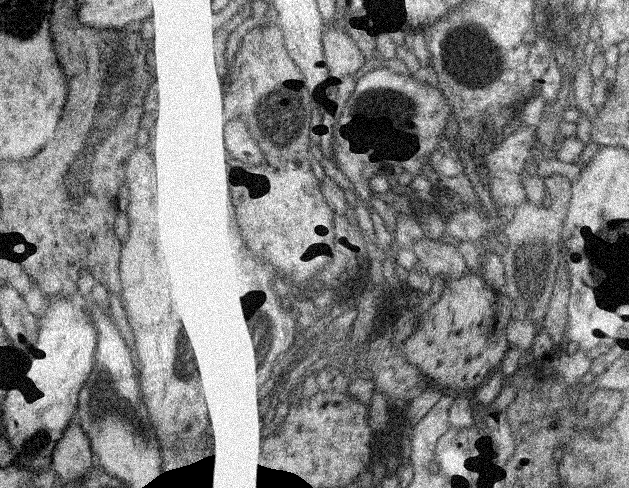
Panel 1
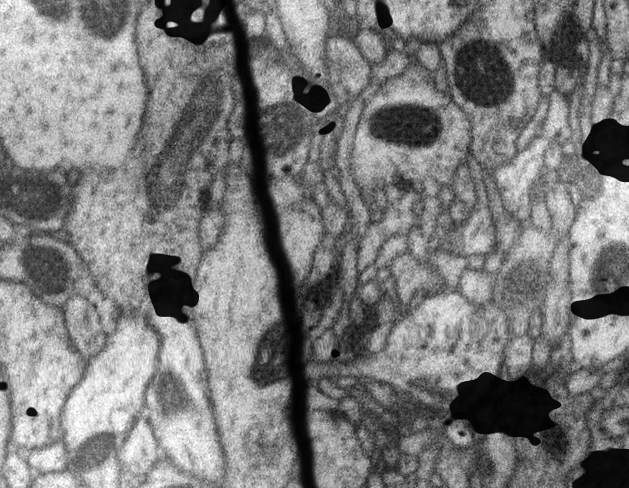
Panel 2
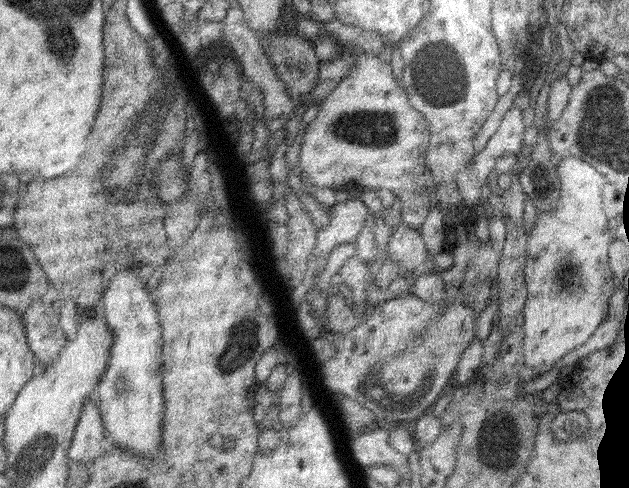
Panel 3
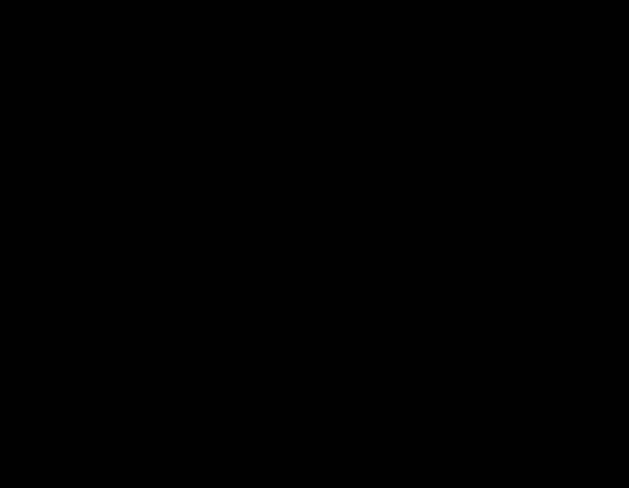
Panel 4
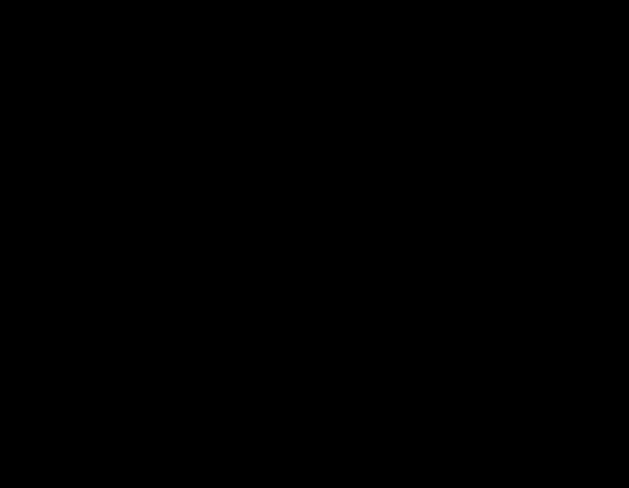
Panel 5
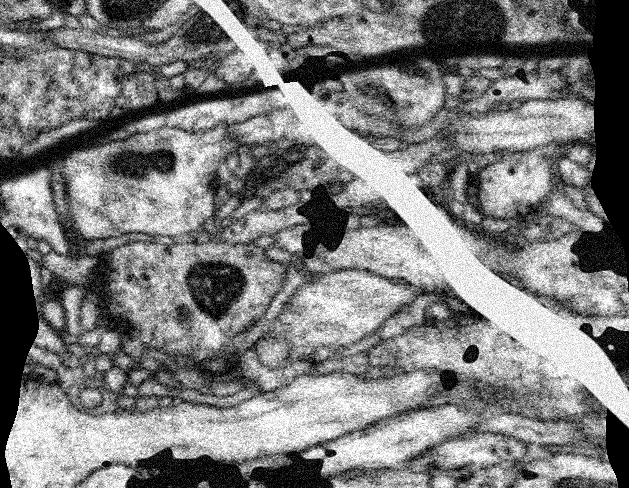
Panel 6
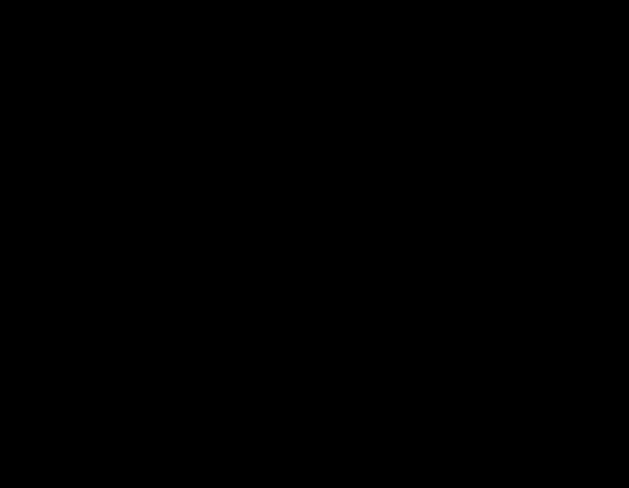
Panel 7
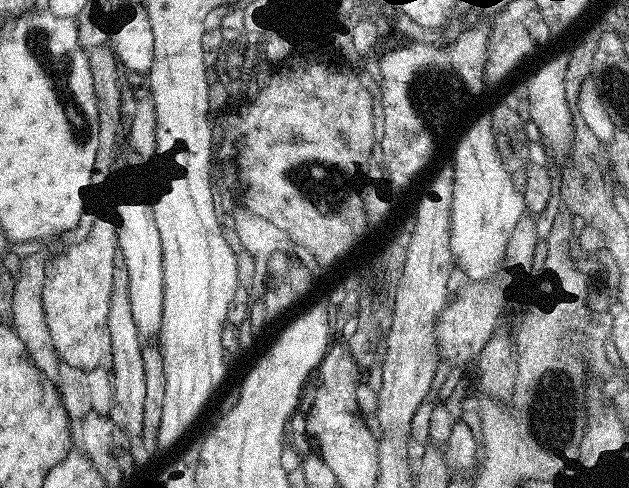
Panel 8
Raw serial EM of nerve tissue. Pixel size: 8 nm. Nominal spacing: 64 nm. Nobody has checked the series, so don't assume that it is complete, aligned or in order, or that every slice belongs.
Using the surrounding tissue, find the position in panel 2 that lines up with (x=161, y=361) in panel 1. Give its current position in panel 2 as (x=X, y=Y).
(x=236, y=366)

